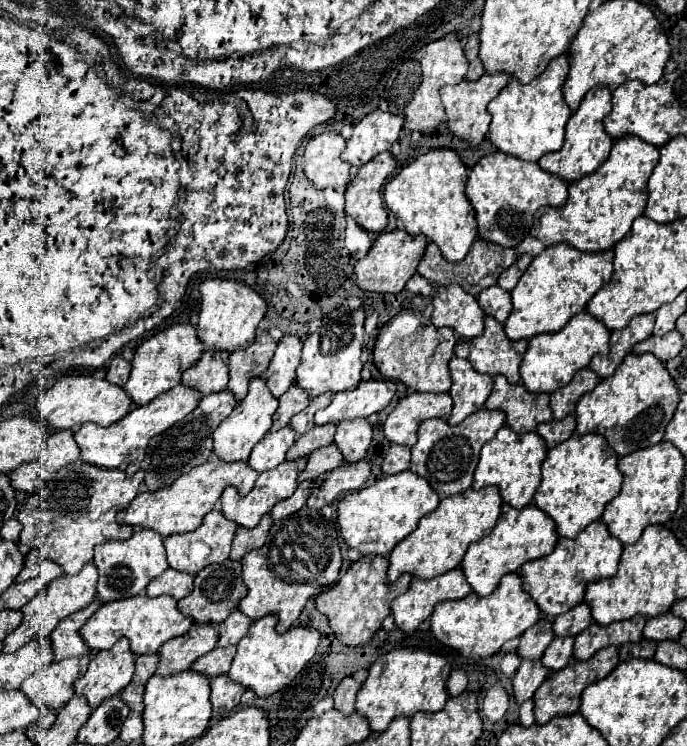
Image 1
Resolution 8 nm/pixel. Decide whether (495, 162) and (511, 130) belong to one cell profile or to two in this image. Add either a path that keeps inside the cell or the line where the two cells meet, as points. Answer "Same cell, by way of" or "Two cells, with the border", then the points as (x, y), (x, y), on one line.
Two cells, with the border (496, 150), (502, 151), (503, 153), (508, 153), (509, 155), (515, 157), (519, 157), (519, 159), (524, 159), (525, 161), (538, 161)

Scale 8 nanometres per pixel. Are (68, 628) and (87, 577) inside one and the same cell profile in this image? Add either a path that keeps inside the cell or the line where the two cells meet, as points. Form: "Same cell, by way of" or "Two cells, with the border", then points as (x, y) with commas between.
Two cells, with the border (50, 638), (59, 621), (62, 621), (65, 617), (70, 617), (79, 609), (87, 608), (87, 605), (90, 605), (91, 601), (97, 596)

